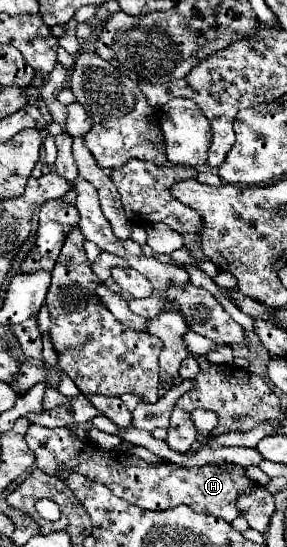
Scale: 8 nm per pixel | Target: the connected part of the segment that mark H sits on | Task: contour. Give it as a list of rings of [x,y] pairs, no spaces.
[[[31,425],[25,433],[25,441],[29,449],[35,453],[37,467],[47,473],[55,475],[59,465],[67,465],[75,473],[85,475],[91,481],[103,483],[113,491],[113,495],[125,499],[131,505],[161,511],[177,505],[187,505],[197,513],[207,513],[225,519],[231,523],[237,515],[237,497],[243,493],[251,493],[255,483],[245,475],[245,469],[235,463],[219,463],[219,465],[203,465],[203,467],[191,467],[181,469],[173,463],[161,463],[151,465],[143,459],[123,451],[113,449],[105,451],[97,443],[83,443],[79,441],[67,427],[65,429],[49,429],[43,425]]]

